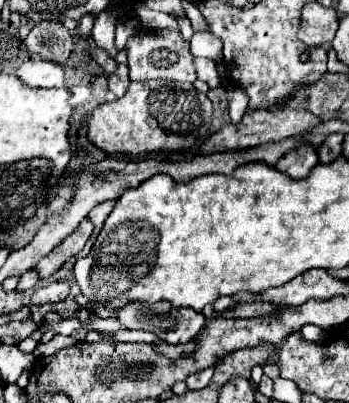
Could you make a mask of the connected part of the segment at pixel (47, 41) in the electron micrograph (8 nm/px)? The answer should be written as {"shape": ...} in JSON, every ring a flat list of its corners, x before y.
{"shape":[[44,20,44,24,36,24,26,36,24,44,30,52,56,64,66,64,74,46,70,32,54,20]]}

